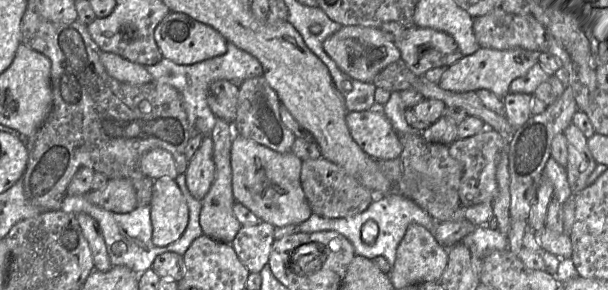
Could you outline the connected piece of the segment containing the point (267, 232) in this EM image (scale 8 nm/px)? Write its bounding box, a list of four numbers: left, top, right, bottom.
[231,222,276,273]

